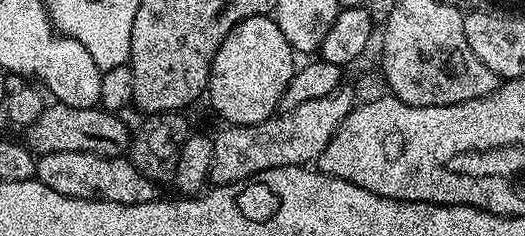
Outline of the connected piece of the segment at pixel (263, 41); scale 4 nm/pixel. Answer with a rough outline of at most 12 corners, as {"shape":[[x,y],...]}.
{"shape":[[245,17],[212,59],[211,107],[232,125],[275,116],[294,49]]}

